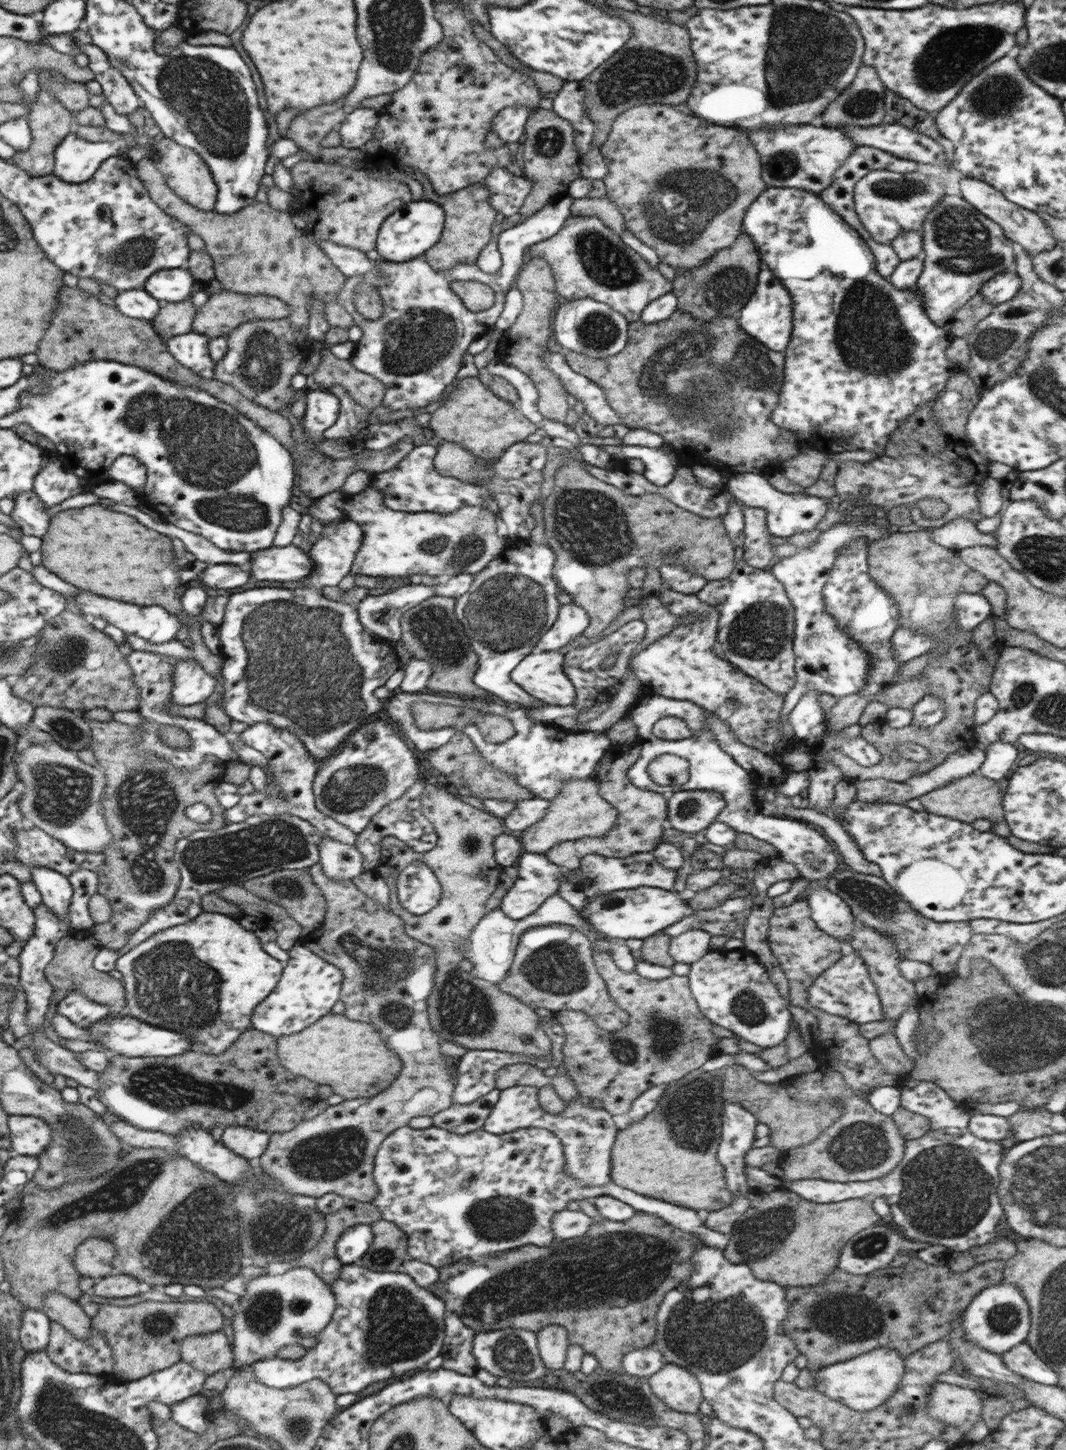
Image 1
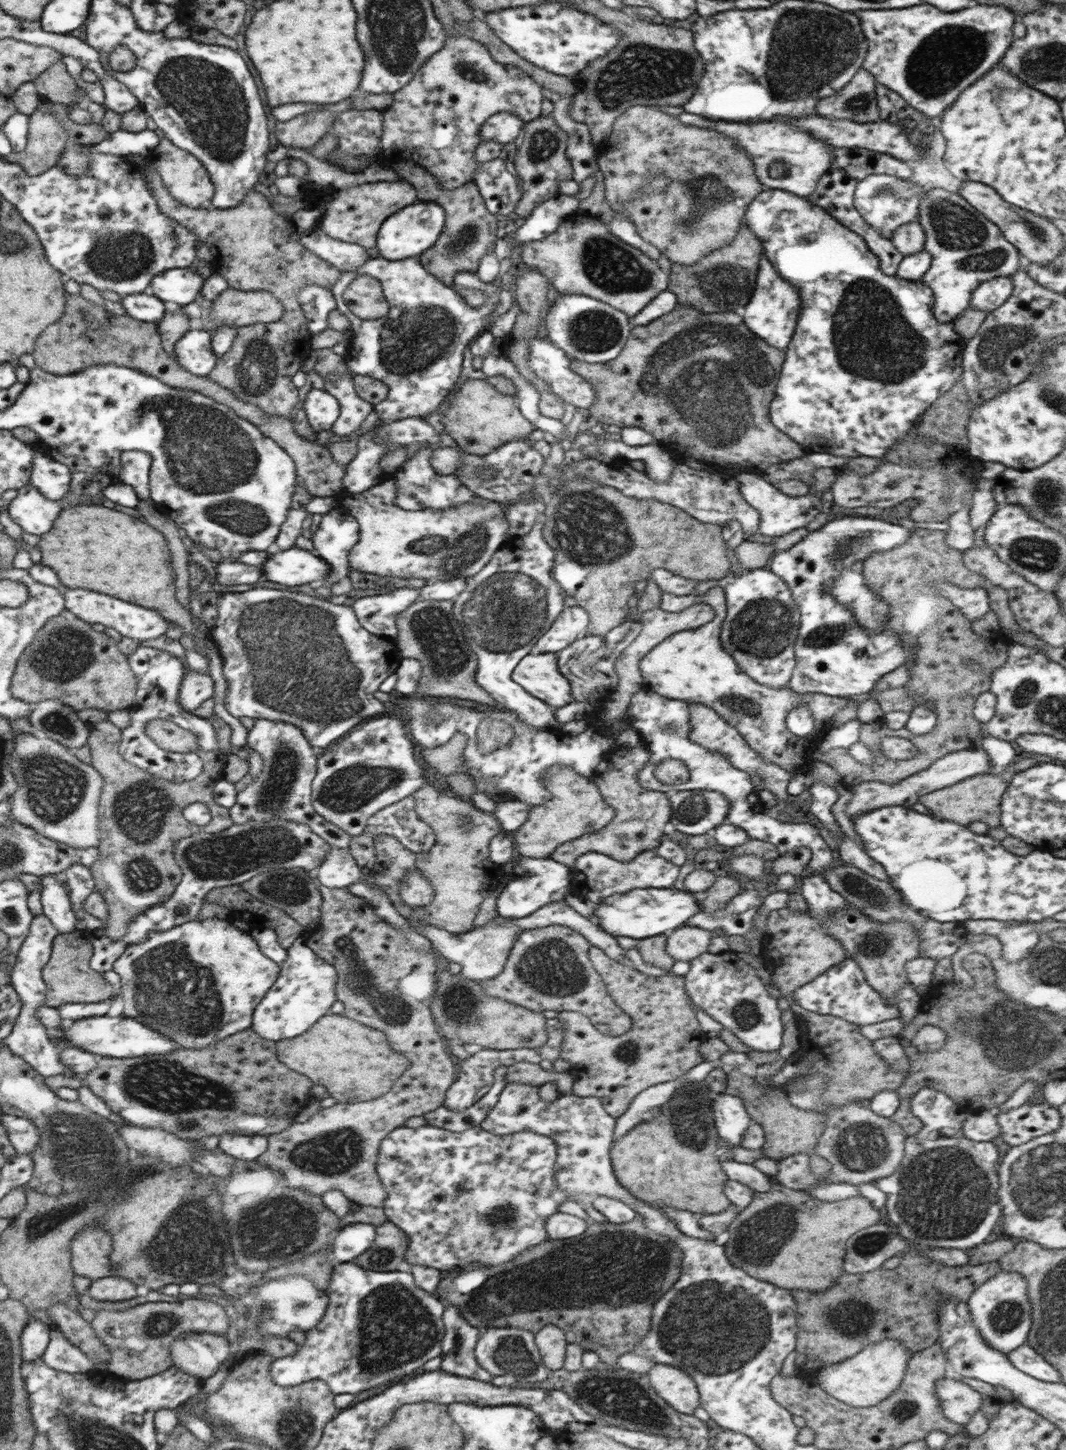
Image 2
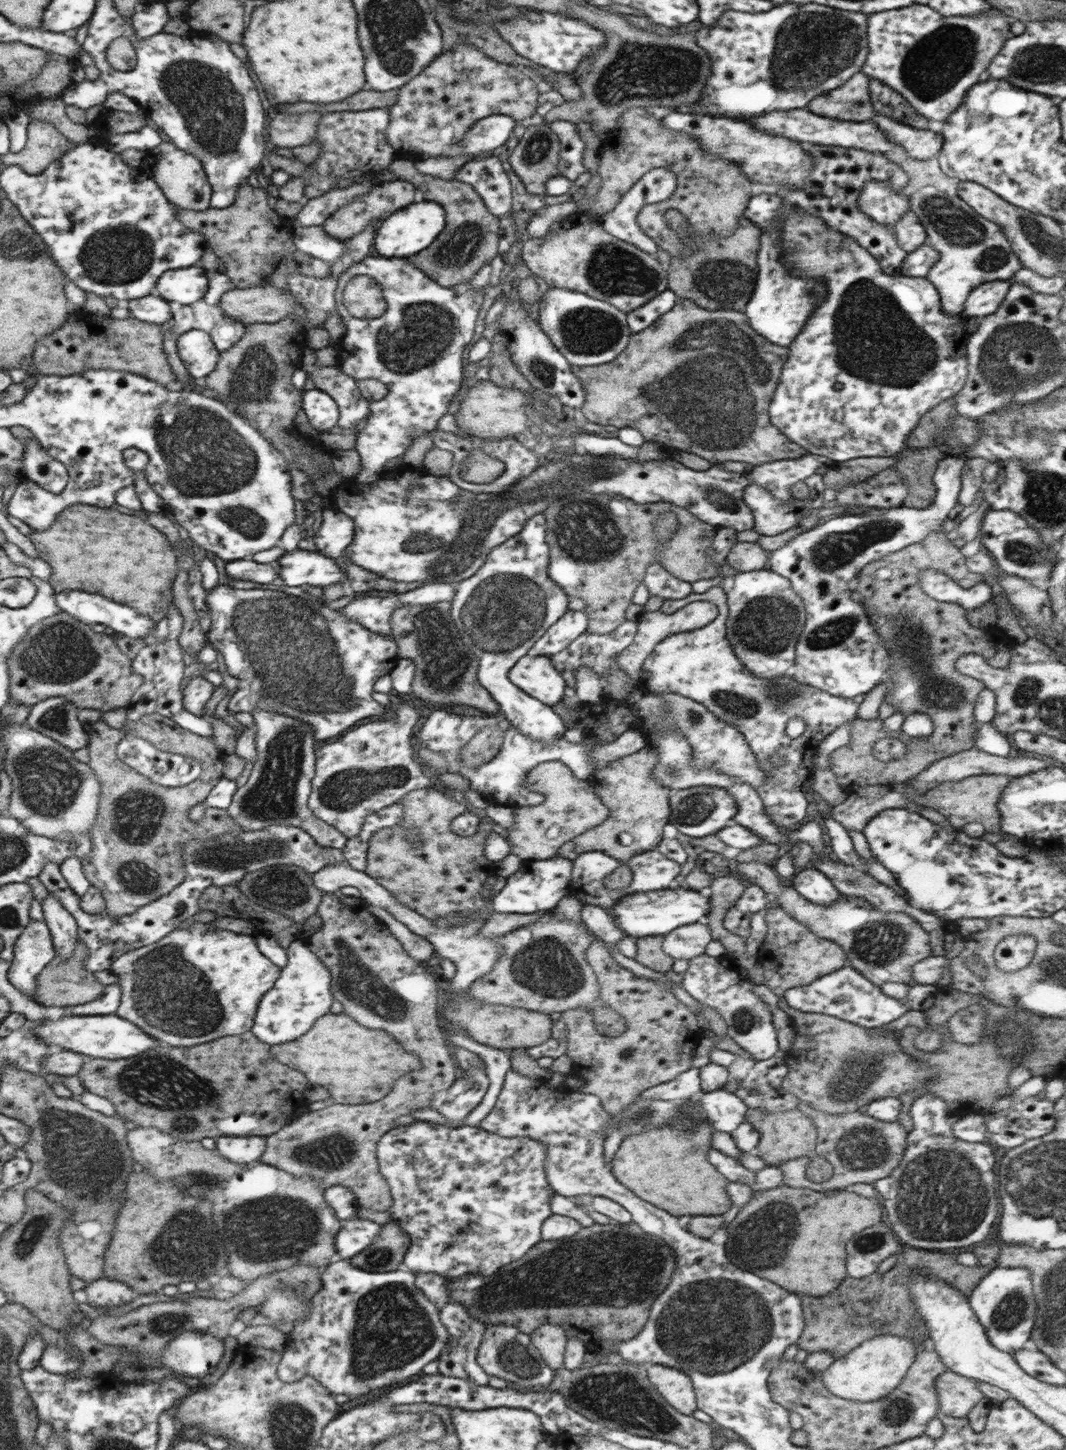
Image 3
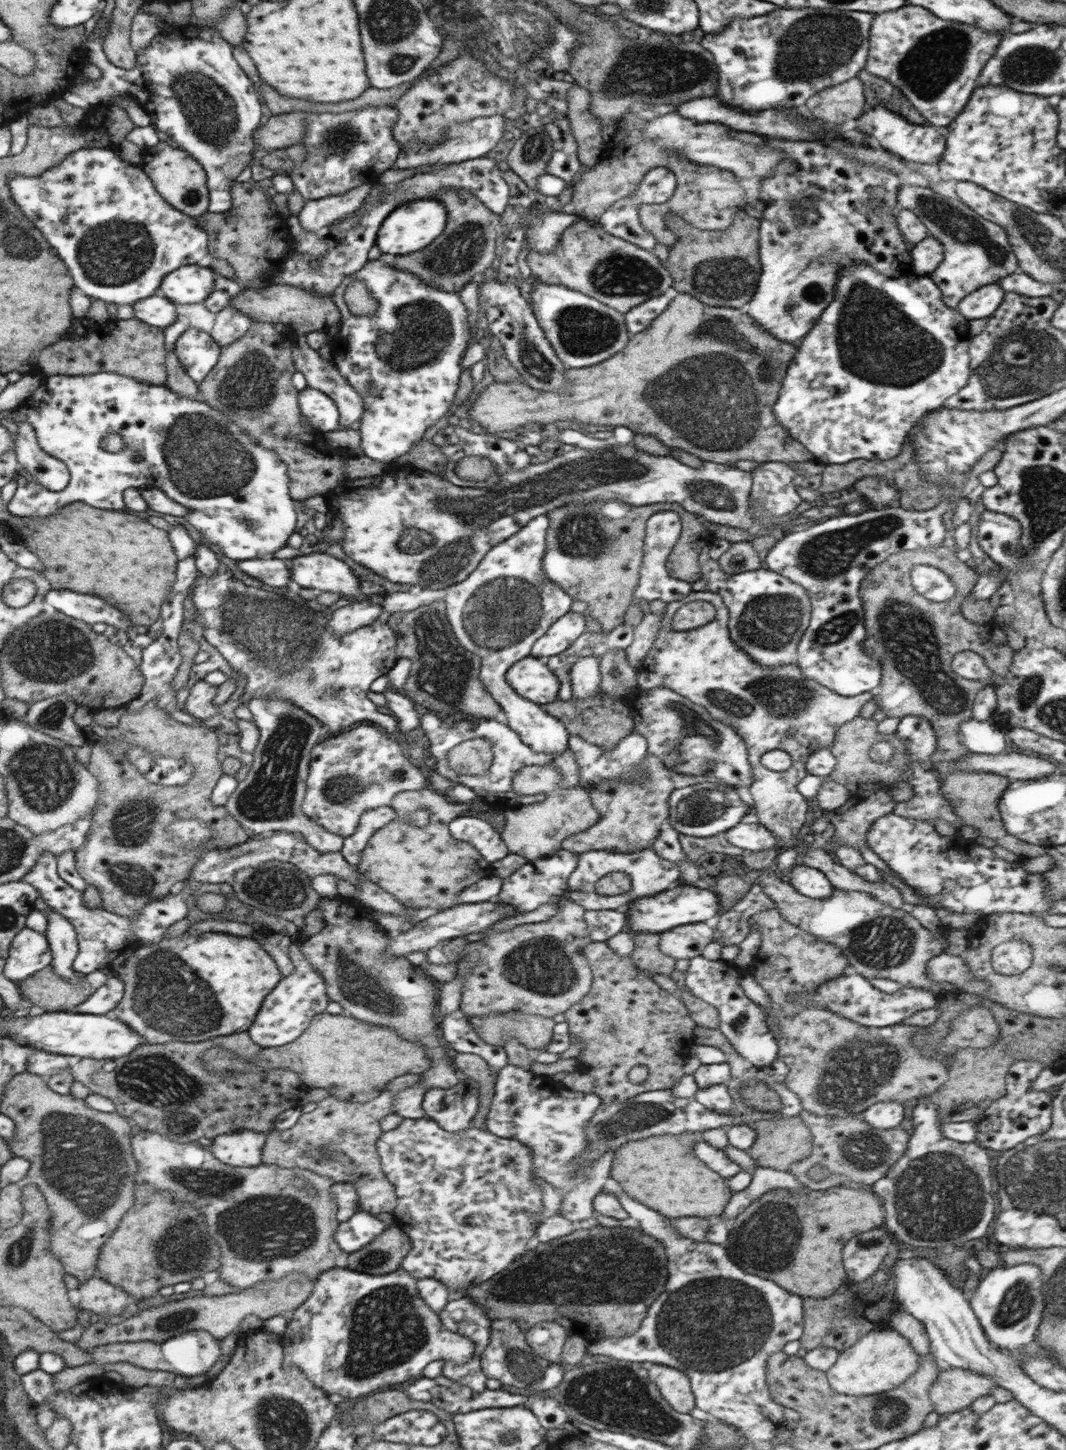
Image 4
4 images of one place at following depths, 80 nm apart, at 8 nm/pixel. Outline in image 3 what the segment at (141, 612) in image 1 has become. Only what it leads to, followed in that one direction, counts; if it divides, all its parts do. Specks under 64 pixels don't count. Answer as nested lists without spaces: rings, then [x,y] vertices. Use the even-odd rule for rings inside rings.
[[[65,590],[55,593],[59,612],[65,612],[82,624],[103,624],[115,635],[137,639],[153,634],[155,622],[148,616],[141,616],[132,608],[101,598],[97,594],[85,594],[79,590]]]

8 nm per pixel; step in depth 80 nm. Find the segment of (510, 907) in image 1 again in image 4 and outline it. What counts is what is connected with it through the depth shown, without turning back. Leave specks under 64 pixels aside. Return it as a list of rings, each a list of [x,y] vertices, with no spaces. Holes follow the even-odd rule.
[[[560,849],[553,856],[535,859],[526,862],[523,867],[515,870],[510,876],[502,880],[502,887],[497,895],[497,904],[507,904],[516,913],[525,913],[536,910],[543,904],[557,903],[557,897],[563,897],[566,893],[566,883],[577,865],[577,855]]]

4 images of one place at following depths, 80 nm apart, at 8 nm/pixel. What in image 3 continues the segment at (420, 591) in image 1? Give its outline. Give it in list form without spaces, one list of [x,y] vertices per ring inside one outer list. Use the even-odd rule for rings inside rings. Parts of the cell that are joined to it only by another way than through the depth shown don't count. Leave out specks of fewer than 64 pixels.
[[[389,592],[389,598],[361,598],[357,595],[353,601],[346,606],[340,608],[340,614],[350,620],[356,622],[362,628],[367,628],[369,632],[375,634],[391,635],[391,627],[389,627],[389,617],[391,613],[400,606],[400,600],[393,596],[393,592]]]

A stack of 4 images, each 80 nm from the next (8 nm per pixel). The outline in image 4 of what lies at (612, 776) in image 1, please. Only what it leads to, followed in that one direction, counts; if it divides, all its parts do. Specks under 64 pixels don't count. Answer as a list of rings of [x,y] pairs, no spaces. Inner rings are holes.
[[[648,752],[640,762],[638,771],[638,780],[602,780],[588,788],[592,807],[596,808],[599,818],[587,830],[563,839],[560,849],[577,856],[593,850],[629,854],[651,849],[661,822],[668,816],[668,796],[674,788],[664,764]]]

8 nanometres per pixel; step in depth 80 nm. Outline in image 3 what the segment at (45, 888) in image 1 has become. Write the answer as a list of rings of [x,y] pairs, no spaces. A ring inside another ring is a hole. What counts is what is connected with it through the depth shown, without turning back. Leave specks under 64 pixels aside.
[[[47,894],[41,901],[43,921],[49,929],[53,950],[62,958],[72,956],[76,945],[76,922],[69,912],[61,907],[61,903]]]

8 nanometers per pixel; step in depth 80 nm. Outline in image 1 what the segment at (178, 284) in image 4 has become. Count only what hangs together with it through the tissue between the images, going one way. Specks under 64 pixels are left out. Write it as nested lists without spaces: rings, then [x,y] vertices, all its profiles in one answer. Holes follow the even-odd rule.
[[[184,267],[154,272],[144,282],[143,290],[160,302],[181,302],[194,292],[196,282]]]

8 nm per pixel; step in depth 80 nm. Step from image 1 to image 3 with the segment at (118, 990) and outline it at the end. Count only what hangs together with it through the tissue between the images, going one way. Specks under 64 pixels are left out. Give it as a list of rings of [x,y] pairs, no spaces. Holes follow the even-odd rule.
[[[76,939],[72,956],[62,958],[55,954],[51,961],[37,974],[34,982],[32,999],[41,1006],[75,1006],[92,1001],[105,992],[105,986],[96,982],[93,973],[83,970],[81,961],[85,960],[86,950],[84,944]]]

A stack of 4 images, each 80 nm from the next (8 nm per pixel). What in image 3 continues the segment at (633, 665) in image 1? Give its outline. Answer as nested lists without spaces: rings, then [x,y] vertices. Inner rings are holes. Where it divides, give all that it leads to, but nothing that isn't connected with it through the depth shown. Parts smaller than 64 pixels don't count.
[[[714,586],[701,594],[692,592],[679,600],[664,600],[660,610],[663,613],[671,613],[679,610],[679,608],[683,608],[689,602],[695,602],[695,600],[707,600],[707,602],[715,604],[718,610],[716,617],[709,624],[703,626],[703,628],[697,628],[690,632],[679,632],[679,634],[671,634],[667,638],[662,638],[659,644],[653,647],[651,654],[643,661],[640,668],[640,676],[643,676],[643,678],[639,677],[639,680],[641,680],[639,684],[643,684],[642,689],[649,693],[659,695],[671,692],[671,694],[679,694],[679,696],[691,698],[691,700],[703,704],[715,718],[722,720],[729,726],[735,727],[742,734],[742,737],[754,754],[757,766],[768,774],[768,780],[770,781],[761,783],[758,787],[754,788],[758,799],[762,802],[764,813],[769,817],[773,827],[777,827],[781,831],[791,832],[795,828],[799,828],[801,820],[805,818],[807,801],[803,797],[802,790],[798,789],[798,784],[803,782],[812,773],[810,766],[817,745],[828,734],[839,728],[841,724],[856,718],[859,703],[863,700],[866,693],[853,698],[843,698],[833,696],[814,686],[802,685],[790,675],[775,677],[773,681],[755,678],[754,674],[749,672],[737,660],[737,655],[733,654],[733,650],[729,648],[729,642],[727,642],[726,638],[723,638],[725,636],[725,621],[728,615],[728,608],[726,596],[720,588]],[[790,718],[800,718],[805,723],[806,729],[797,738],[789,738],[785,734],[785,725]],[[772,754],[784,756],[784,764],[781,766],[771,764],[768,758]]]

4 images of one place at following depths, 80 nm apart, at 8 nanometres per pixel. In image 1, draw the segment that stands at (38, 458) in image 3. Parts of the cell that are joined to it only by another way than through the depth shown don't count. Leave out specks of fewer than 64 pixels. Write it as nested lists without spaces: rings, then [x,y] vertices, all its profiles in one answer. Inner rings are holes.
[[[47,459],[44,465],[41,465],[40,472],[33,477],[32,492],[36,495],[37,500],[41,500],[45,506],[50,507],[63,502],[69,497],[91,491],[72,471],[64,469],[58,461]]]

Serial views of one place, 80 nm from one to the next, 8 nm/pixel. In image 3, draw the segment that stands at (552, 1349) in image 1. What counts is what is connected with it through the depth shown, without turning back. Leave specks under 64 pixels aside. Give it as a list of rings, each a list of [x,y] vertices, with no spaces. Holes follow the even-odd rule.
[[[543,1324],[535,1327],[528,1336],[531,1345],[537,1349],[540,1358],[551,1370],[561,1368],[566,1344],[566,1336],[562,1328],[557,1325]]]

